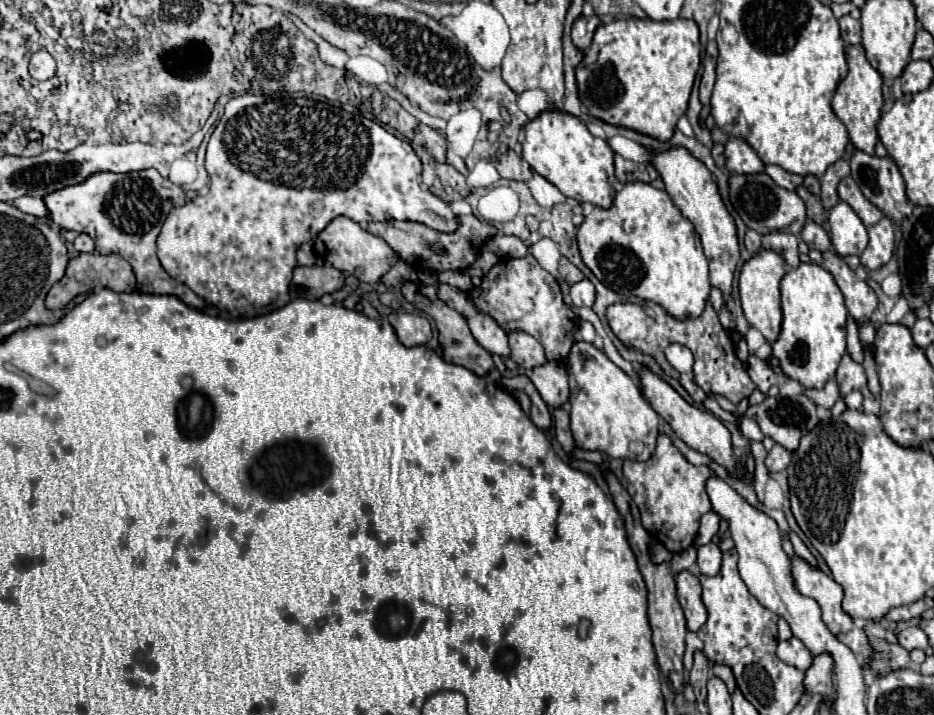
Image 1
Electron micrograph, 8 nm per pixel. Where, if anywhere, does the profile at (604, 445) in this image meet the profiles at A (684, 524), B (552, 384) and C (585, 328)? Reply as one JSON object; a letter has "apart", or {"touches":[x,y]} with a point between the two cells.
{"A":{"touches":[649,457]},"B":{"touches":[568,381]},"C":{"touches":[584,340]}}

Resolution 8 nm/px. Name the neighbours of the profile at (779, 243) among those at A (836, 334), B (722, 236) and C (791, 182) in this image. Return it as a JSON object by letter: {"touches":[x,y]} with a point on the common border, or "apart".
{"A":{"touches":[794,268]},"B":"apart","C":"apart"}

